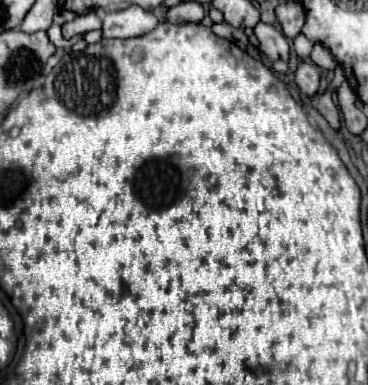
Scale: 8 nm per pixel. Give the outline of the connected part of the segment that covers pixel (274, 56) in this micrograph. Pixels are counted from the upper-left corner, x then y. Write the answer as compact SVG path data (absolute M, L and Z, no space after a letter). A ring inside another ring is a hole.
M259 22L253 30L261 42L259 50L269 60L283 60L283 62L289 60L289 44L287 44L287 38L283 36L281 30L277 30L275 26L265 24L265 22Z

